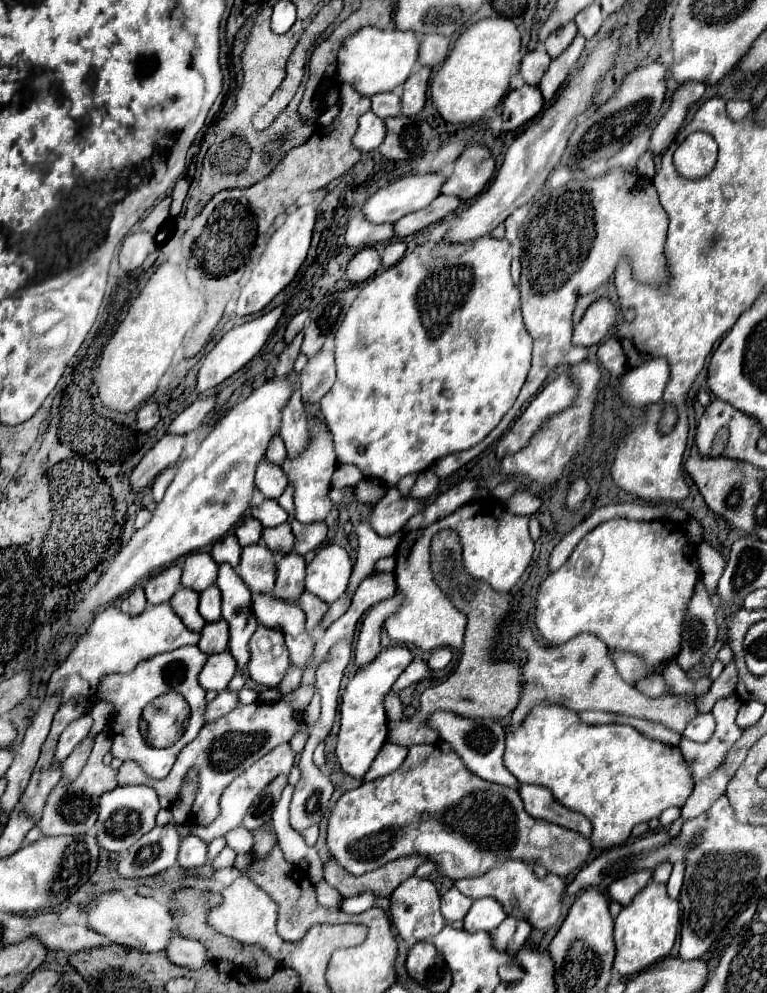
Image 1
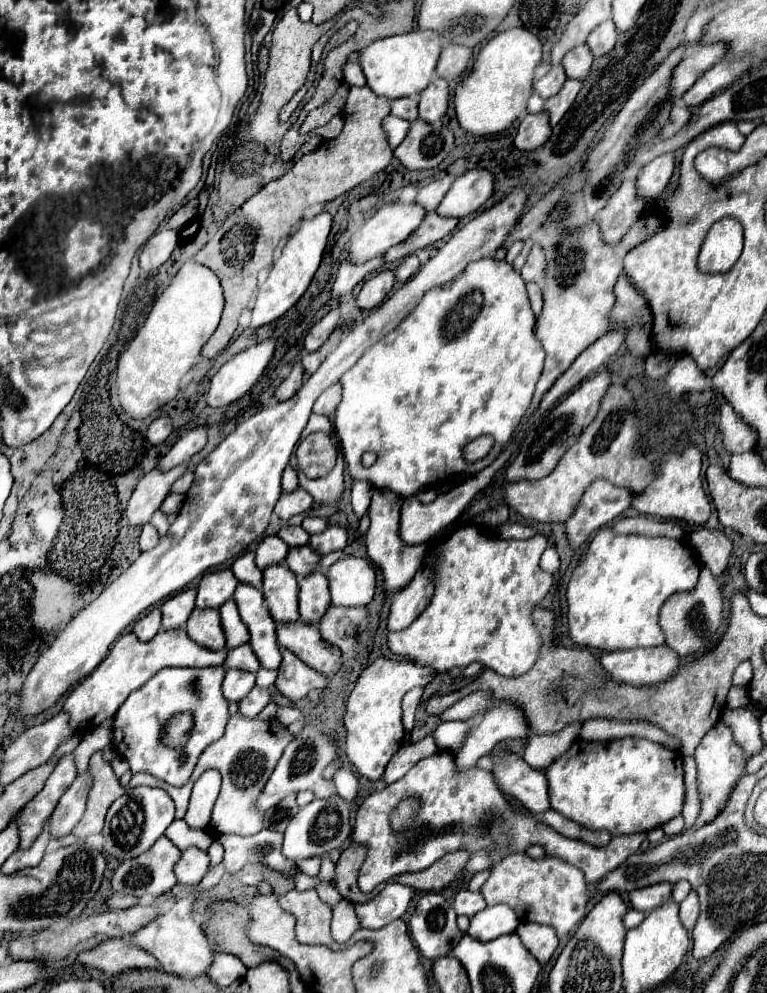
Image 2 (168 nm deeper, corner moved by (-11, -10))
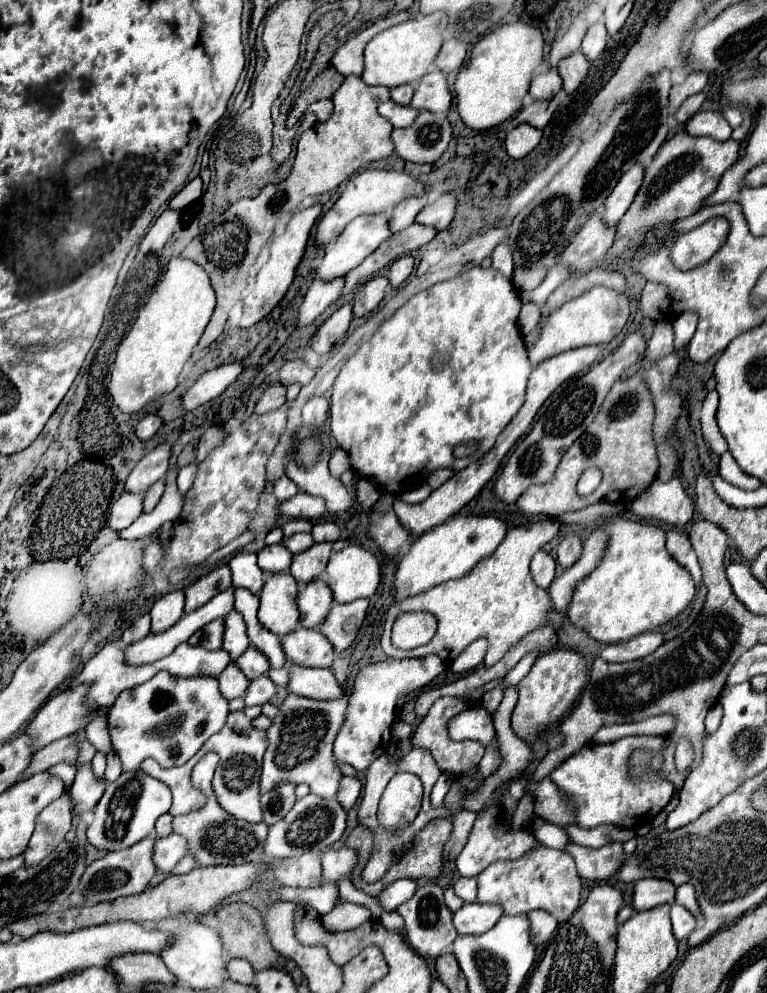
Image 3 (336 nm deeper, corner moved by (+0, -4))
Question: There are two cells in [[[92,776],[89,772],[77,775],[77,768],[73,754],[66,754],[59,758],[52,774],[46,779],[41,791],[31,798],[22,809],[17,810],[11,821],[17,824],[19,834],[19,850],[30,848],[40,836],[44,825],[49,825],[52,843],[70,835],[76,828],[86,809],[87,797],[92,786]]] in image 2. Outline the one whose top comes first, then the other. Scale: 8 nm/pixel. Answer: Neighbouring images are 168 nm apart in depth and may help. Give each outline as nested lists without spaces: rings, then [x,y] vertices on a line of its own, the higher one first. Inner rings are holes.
[[[73,754],[59,758],[52,774],[46,779],[41,791],[31,798],[22,809],[17,810],[11,821],[17,824],[19,850],[30,848],[40,836],[44,825],[54,813],[62,795],[77,778],[77,768]]]
[[[89,772],[77,775],[74,783],[58,801],[48,823],[52,843],[57,843],[60,839],[70,835],[82,819],[92,781]]]

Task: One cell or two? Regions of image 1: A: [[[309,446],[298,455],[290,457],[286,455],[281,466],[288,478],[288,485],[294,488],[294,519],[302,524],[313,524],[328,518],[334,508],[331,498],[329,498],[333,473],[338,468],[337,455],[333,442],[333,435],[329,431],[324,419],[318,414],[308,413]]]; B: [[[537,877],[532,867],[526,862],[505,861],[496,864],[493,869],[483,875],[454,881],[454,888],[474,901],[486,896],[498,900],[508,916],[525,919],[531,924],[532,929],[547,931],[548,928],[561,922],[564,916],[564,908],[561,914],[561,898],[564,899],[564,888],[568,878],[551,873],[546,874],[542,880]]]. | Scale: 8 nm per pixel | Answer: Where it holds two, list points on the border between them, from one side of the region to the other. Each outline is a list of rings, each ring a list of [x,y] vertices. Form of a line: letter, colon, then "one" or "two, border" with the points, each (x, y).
A: one
B: one

